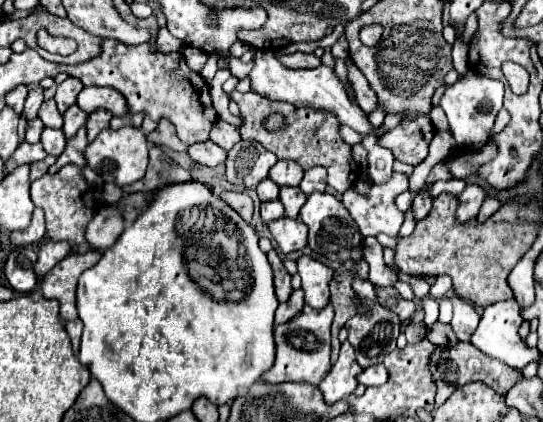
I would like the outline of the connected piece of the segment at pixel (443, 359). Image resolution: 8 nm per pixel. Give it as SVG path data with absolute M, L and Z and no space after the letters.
M461 342L461 346L455 346L455 348L439 348L437 346L429 358L429 372L433 376L433 382L437 384L437 404L443 404L443 400L447 396L451 396L455 392L455 388L465 386L469 382L485 382L493 390L505 394L509 390L509 386L513 386L513 382L523 380L521 370L513 370L513 368L505 366L503 362L497 362L497 360L481 354L469 342Z

